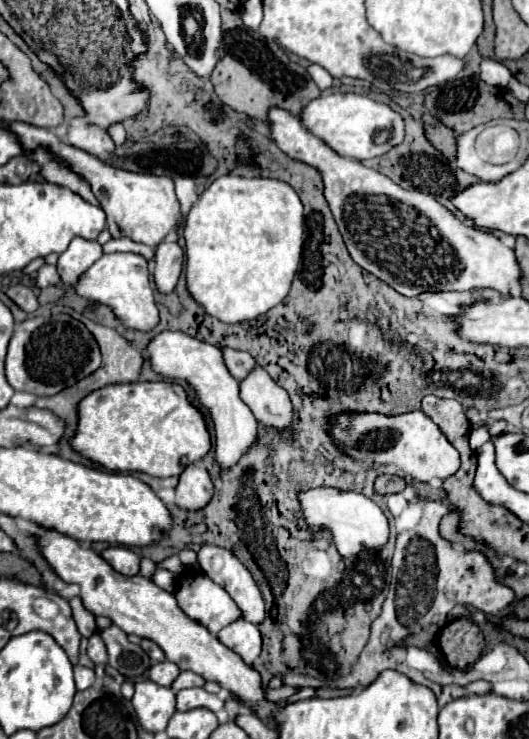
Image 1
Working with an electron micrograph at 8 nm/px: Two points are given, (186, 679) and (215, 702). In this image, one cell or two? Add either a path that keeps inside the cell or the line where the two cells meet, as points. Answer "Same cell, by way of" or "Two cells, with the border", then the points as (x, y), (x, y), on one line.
Two cells, with the border (176, 694), (179, 691), (181, 691), (181, 689), (188, 689), (191, 687), (203, 687)

